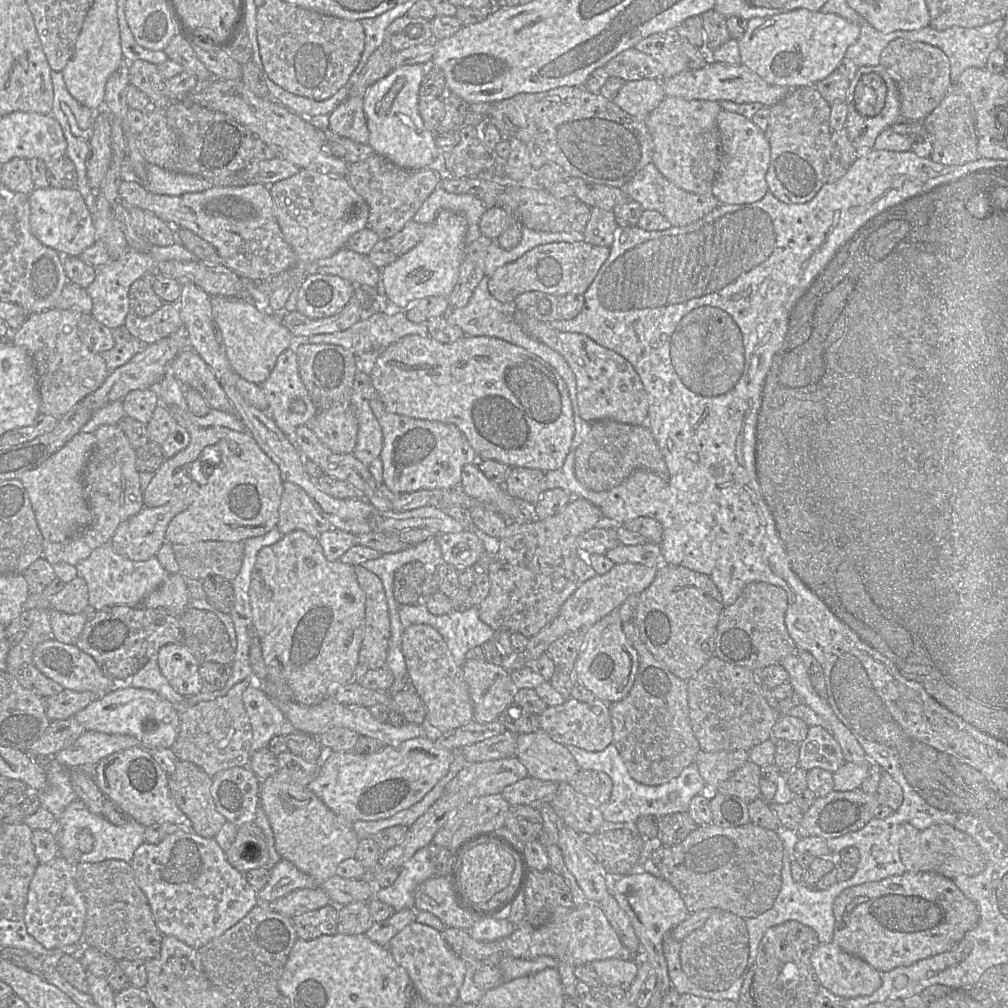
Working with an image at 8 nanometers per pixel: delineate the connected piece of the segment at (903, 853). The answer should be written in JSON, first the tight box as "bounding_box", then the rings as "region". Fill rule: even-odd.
{"bounding_box":[899,824,986,879],"region":[[[910,824],[905,825],[906,836],[899,847],[901,862],[910,873],[936,872],[949,879],[960,875],[975,876],[986,866],[986,858],[975,840],[949,824],[932,825],[918,830]]]}

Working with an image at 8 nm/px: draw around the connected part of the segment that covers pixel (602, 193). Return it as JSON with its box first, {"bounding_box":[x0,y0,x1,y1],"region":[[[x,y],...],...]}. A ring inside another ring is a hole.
{"bounding_box":[565,177,630,210],"region":[[[568,177],[565,181],[574,191],[574,197],[589,207],[613,210],[616,205],[630,199],[621,188],[595,184],[578,177]]]}

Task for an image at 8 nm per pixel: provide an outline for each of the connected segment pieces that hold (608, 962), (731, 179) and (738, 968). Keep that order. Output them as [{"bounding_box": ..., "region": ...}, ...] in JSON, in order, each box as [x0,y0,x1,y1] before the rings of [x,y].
[{"bounding_box":[590,958,638,991],"region":[[[610,958],[593,961],[590,964],[600,977],[602,984],[618,986],[625,991],[630,987],[638,972],[637,960]]]},{"bounding_box":[712,109,771,204],"region":[[[721,109],[717,117],[721,140],[721,167],[712,193],[720,204],[752,204],[769,191],[766,174],[771,161],[771,147],[765,134],[751,119]]]},{"bounding_box":[680,910,749,991],"region":[[[716,910],[705,924],[681,941],[680,963],[687,978],[709,991],[728,989],[743,973],[749,957],[749,936],[745,919]]]}]

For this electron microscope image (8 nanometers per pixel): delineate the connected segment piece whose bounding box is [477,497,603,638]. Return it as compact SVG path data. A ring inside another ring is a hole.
M572 497L569 503L554 516L532 522L509 522L502 536L494 542L494 561L487 570L490 590L477 607L479 618L496 633L520 633L527 638L538 634L558 614L559 610L579 585L574 574L574 564L579 558L577 538L603 523L601 509L581 497Z

